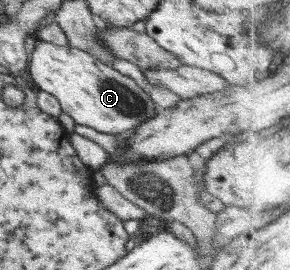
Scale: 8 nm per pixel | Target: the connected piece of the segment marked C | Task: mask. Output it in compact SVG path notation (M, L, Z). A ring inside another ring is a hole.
M38 40L31 57L28 60L26 77L36 90L47 91L57 98L63 112L71 117L76 125L85 125L100 133L118 136L118 134L141 126L156 115L154 101L148 91L145 91L134 79L115 71L103 61L82 49L71 45L57 46L47 41Z

